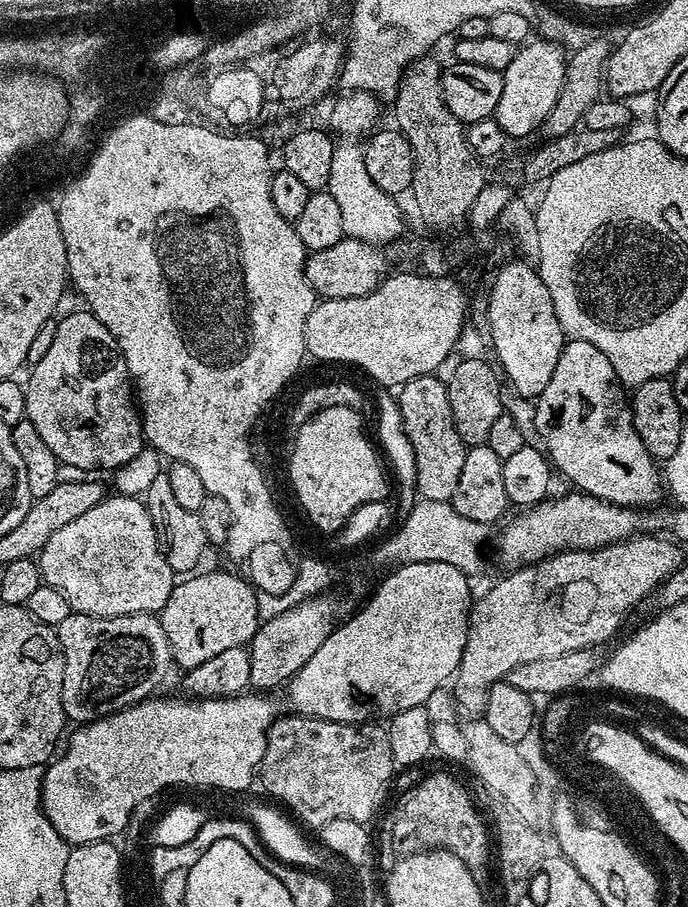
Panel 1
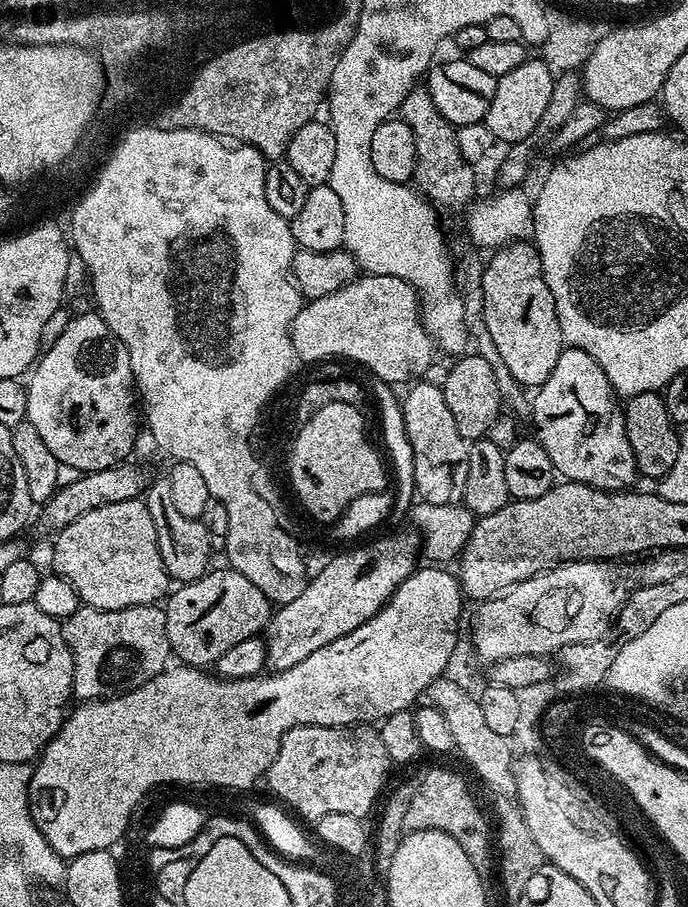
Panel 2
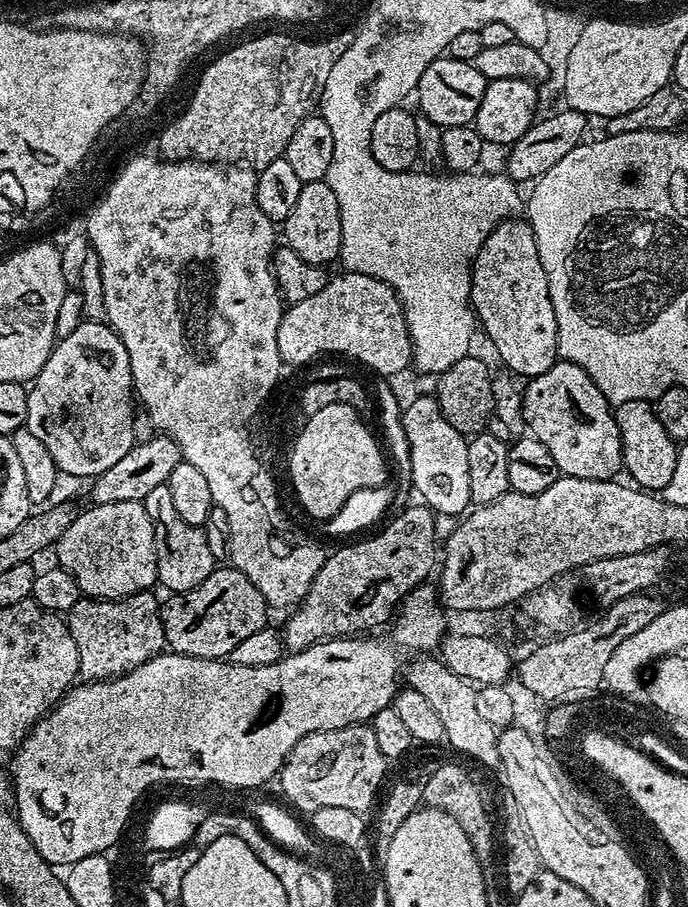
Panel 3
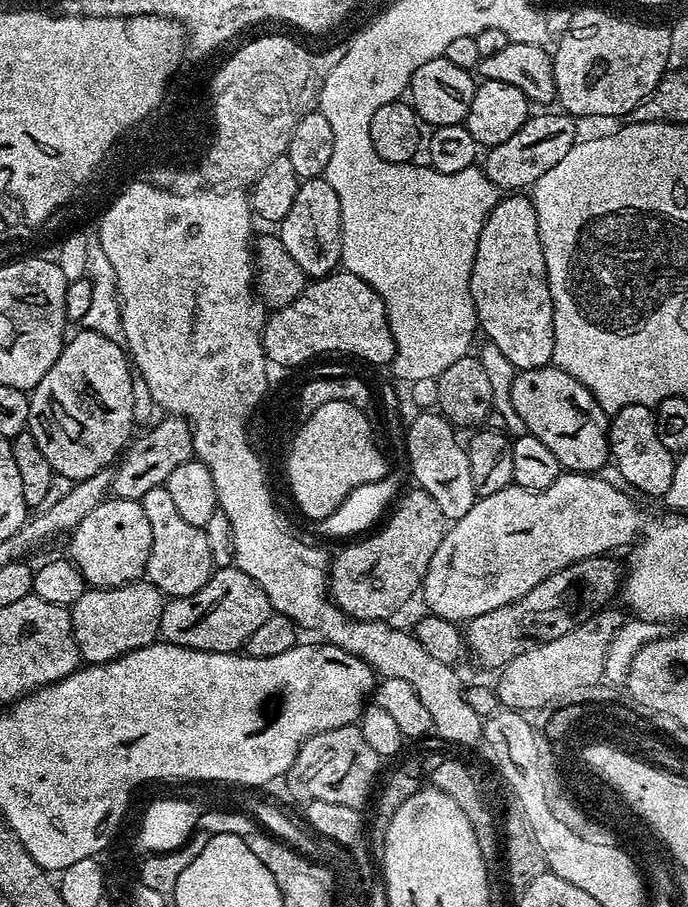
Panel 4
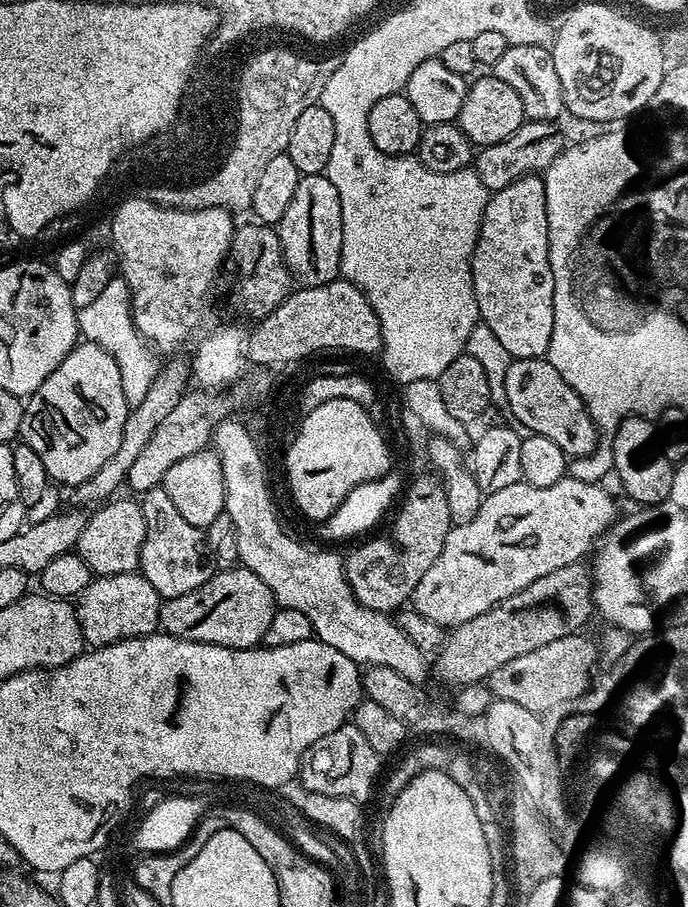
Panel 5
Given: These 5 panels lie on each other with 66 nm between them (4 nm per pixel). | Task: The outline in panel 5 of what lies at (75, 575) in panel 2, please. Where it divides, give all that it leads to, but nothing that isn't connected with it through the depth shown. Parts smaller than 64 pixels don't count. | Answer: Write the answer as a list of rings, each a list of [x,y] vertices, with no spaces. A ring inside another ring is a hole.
[[[113,498],[101,503],[96,513],[88,516],[86,526],[78,538],[75,551],[79,552],[82,562],[90,566],[96,576],[113,576],[135,572],[140,567],[142,542],[146,538],[146,518],[139,503],[133,500]]]

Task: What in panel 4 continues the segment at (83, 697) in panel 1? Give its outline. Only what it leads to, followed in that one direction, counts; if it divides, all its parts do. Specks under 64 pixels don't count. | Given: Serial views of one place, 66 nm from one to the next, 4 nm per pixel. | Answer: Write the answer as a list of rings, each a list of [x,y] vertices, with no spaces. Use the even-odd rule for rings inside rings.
[[[146,578],[113,588],[89,587],[78,602],[70,605],[74,642],[78,642],[81,661],[85,665],[105,664],[127,652],[157,643],[165,603],[164,593]]]

